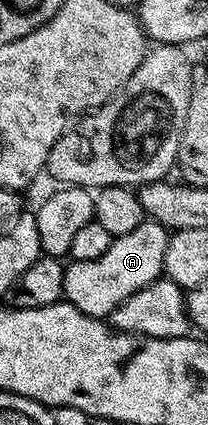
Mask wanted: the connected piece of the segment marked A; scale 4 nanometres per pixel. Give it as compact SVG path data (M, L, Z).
M146 219L130 235L113 240L110 251L93 261L72 261L64 271L63 300L88 317L111 318L112 312L130 295L145 289L164 271L164 255L168 246L169 230L157 221Z

